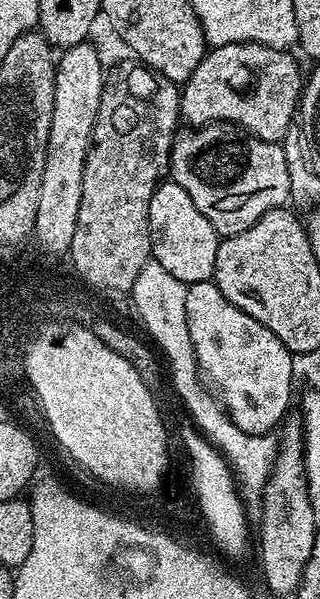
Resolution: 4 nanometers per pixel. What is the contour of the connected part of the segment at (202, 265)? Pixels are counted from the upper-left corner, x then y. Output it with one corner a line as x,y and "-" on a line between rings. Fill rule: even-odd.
171,181
161,182
157,187
154,197
150,197
150,213
148,214
148,228
152,230
152,255
155,262
162,265
162,269
167,269
173,277
178,277
178,281
186,284
207,283
216,273
216,254
220,248
221,236
217,235
214,225
198,213
198,205
190,201
190,193
182,189
182,185

